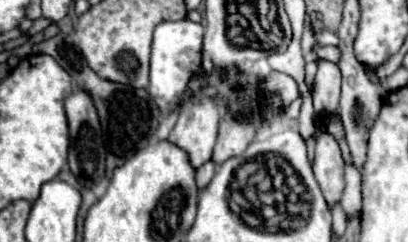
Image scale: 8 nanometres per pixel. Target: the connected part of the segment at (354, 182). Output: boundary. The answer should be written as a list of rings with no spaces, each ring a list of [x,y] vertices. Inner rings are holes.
[[[354,165],[346,167],[346,189],[342,195],[342,209],[346,219],[352,219],[362,209],[362,179]]]

